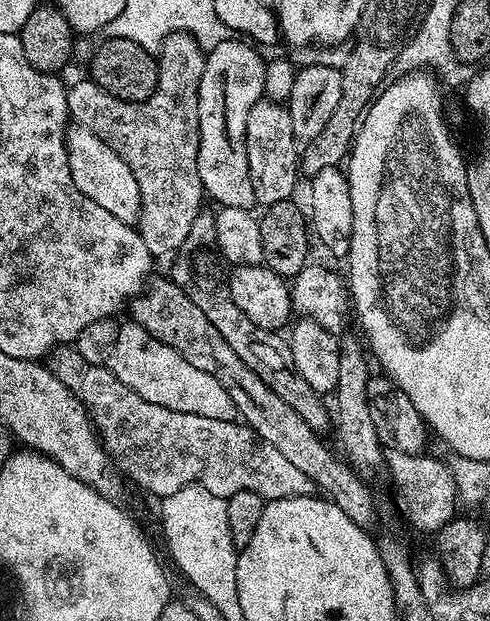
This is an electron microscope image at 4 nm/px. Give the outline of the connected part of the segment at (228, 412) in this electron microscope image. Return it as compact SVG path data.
M121 323L119 337L115 337L115 349L107 366L124 385L155 405L181 410L183 413L202 414L203 417L234 418L233 402L227 389L223 389L223 385L219 385L219 381L211 377L211 373L195 369L195 365L191 365L191 361L187 361L178 351L171 349L171 345L155 338L137 323Z

